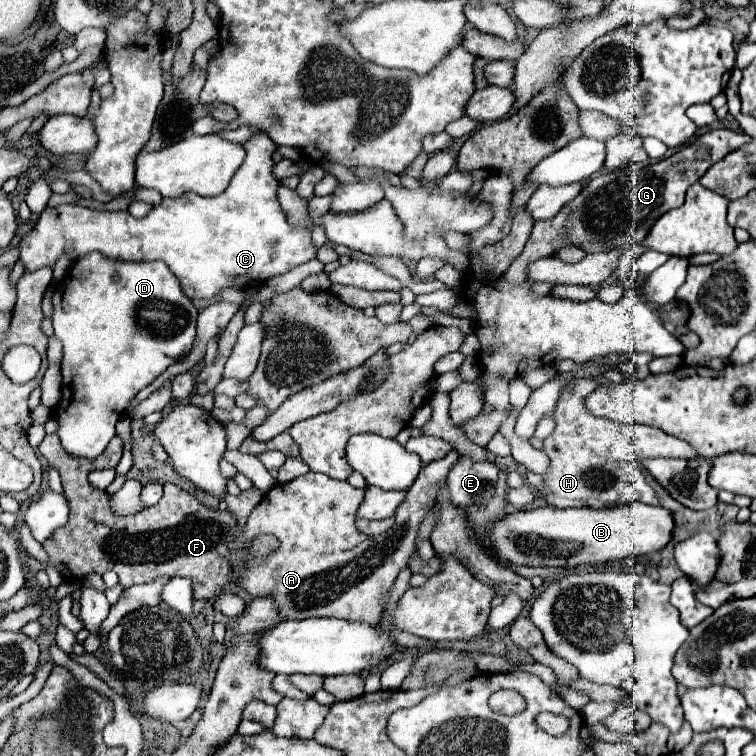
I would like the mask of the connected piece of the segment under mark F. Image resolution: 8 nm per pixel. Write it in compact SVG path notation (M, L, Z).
M45 436L39 444L41 456L45 456L47 462L53 462L53 466L59 470L65 494L71 494L69 522L45 542L45 550L59 574L69 580L77 580L91 572L103 574L113 570L123 588L147 584L161 576L181 576L193 582L193 596L205 600L215 598L229 584L239 586L241 572L231 566L229 554L231 542L241 536L243 526L233 520L229 510L207 508L179 486L165 484L159 504L145 508L141 514L115 516L111 512L109 496L95 490L87 482L87 474L107 466L117 466L121 460L121 450L123 440L119 436L115 436L107 444L105 452L93 460L67 454L59 442L59 436Z

